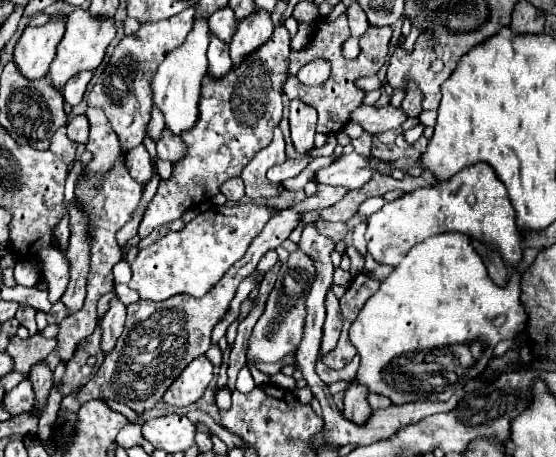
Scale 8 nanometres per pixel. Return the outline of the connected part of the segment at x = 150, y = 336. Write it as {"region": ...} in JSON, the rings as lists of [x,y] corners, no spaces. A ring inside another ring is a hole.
{"region":[[[320,186],[316,190],[316,196],[308,196],[302,202],[292,204],[286,210],[280,210],[270,218],[270,222],[264,226],[264,230],[252,240],[248,252],[242,260],[238,260],[224,276],[222,280],[206,292],[202,298],[192,298],[186,294],[178,294],[174,298],[162,300],[162,302],[150,302],[150,300],[138,300],[136,304],[128,306],[126,326],[122,336],[118,338],[118,344],[114,346],[114,352],[104,358],[102,368],[92,376],[92,380],[82,388],[84,402],[92,398],[110,398],[118,400],[132,410],[150,410],[154,408],[162,398],[162,392],[182,374],[182,370],[198,356],[202,356],[210,348],[210,334],[212,328],[218,324],[218,320],[226,314],[226,308],[230,306],[238,284],[250,276],[256,270],[258,260],[264,256],[266,250],[278,248],[290,232],[302,222],[302,216],[312,210],[328,208],[342,200],[346,194],[346,188],[332,188],[332,186]]]}

